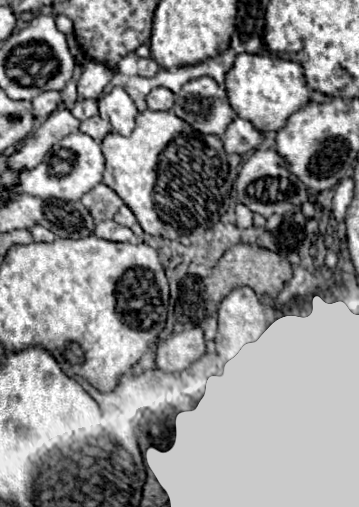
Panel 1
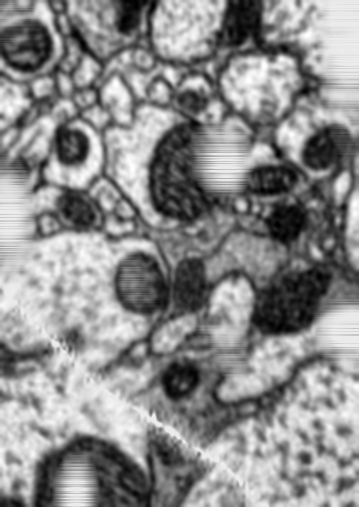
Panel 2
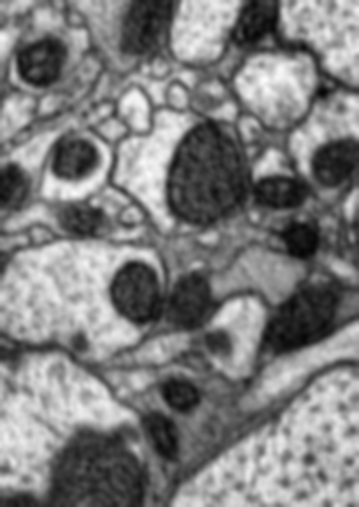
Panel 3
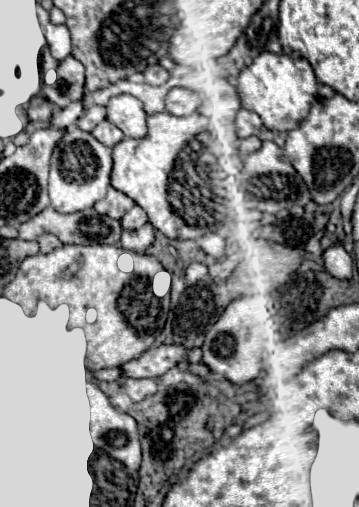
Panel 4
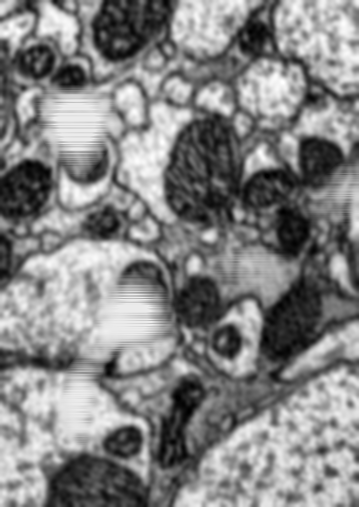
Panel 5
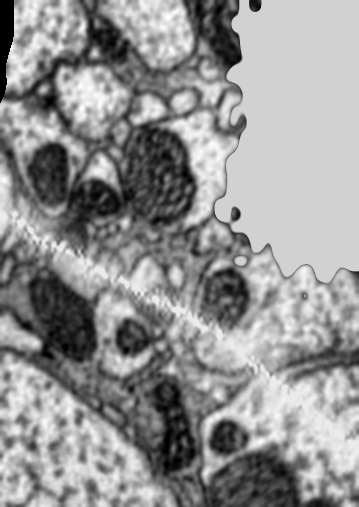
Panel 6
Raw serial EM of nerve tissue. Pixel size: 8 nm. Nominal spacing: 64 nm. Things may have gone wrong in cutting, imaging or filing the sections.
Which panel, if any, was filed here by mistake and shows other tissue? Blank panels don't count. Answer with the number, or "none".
none

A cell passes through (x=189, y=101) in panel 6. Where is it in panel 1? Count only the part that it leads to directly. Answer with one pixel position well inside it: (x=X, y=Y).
(x=159, y=99)

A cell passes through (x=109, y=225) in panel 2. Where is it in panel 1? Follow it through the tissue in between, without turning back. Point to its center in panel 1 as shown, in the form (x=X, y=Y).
(x=111, y=231)

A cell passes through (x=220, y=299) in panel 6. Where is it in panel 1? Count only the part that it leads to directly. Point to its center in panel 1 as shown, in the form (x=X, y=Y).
(x=95, y=305)

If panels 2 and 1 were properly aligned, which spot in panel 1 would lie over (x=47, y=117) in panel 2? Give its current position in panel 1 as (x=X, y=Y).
(x=42, y=133)

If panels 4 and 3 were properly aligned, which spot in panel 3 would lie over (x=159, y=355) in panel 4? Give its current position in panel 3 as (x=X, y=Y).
(x=156, y=344)

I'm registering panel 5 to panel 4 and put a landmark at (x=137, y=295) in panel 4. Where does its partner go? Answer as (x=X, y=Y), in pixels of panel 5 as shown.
(x=142, y=280)

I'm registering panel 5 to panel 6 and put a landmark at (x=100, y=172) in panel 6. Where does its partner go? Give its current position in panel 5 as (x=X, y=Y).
(x=261, y=162)

